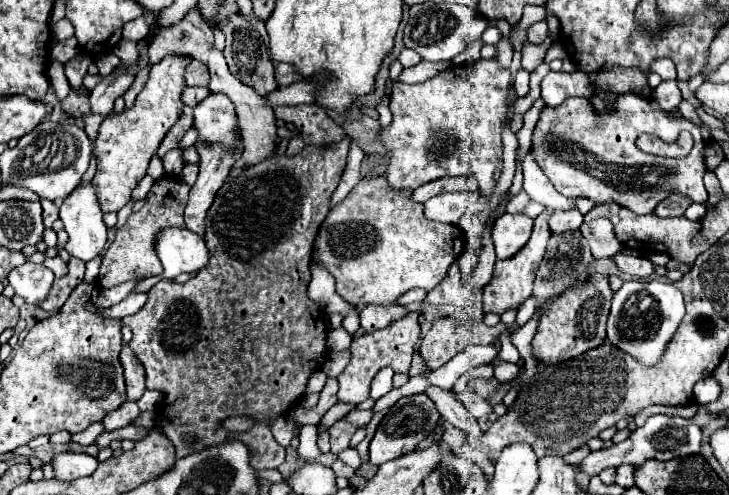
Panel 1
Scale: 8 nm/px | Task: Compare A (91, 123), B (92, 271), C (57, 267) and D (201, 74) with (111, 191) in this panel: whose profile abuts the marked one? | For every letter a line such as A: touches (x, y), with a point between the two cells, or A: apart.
A: touches (99, 128)
B: apart
C: apart
D: touches (184, 73)

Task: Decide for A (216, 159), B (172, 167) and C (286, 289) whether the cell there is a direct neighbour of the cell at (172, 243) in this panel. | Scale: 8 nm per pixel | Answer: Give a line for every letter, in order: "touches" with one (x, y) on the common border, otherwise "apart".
A: touches (194, 232)
B: apart
C: touches (207, 258)

